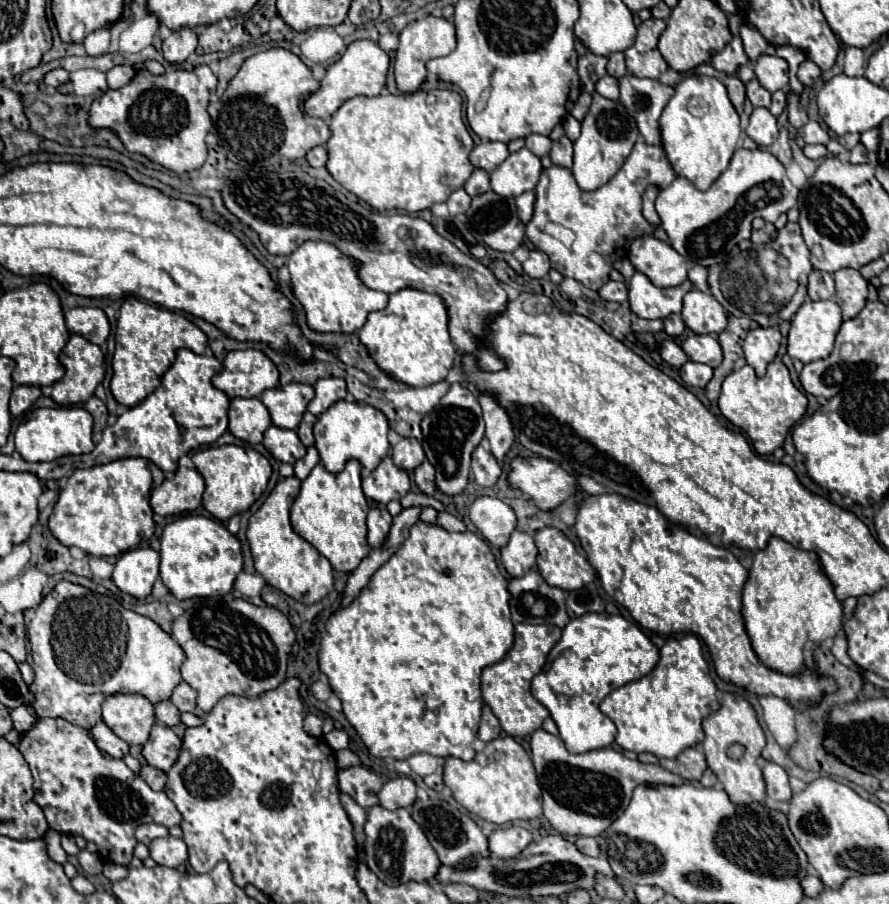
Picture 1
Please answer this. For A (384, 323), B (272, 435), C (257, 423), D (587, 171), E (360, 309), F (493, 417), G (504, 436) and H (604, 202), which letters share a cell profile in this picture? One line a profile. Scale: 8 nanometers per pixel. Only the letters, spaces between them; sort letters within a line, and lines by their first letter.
A
B
C
D
E
F G
H

